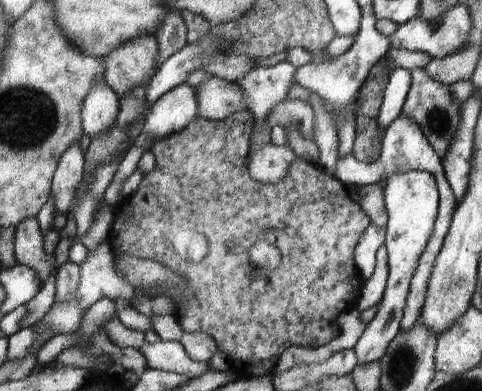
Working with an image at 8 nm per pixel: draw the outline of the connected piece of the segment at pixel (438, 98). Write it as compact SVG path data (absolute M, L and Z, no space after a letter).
M424 68L411 70L412 82L400 114L406 114L414 120L424 133L434 152L442 159L443 155L452 146L453 138L458 131L458 122L461 116L461 103L454 100L452 89L426 74Z

